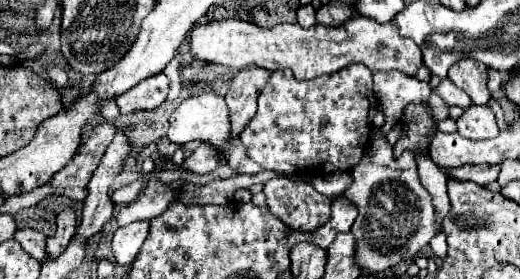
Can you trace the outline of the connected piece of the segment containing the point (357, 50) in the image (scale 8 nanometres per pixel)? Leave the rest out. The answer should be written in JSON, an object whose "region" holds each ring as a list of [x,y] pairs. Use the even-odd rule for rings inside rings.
{"region":[[[353,16],[341,26],[317,24],[313,28],[301,28],[297,22],[293,22],[277,24],[269,30],[239,18],[217,20],[193,30],[191,50],[195,58],[237,70],[249,64],[267,70],[291,68],[297,80],[311,80],[323,74],[333,74],[347,68],[349,64],[365,64],[371,72],[399,70],[403,74],[415,74],[423,66],[421,50],[417,44],[409,38],[403,38],[393,22],[377,24],[363,16]]]}

